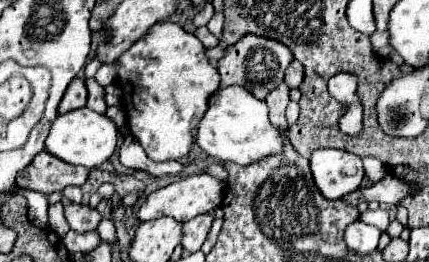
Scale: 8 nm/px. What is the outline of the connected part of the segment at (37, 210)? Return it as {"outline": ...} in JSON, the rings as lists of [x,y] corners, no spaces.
{"outline":[[[19,189],[17,194],[23,195],[28,200],[28,217],[31,222],[39,227],[48,226],[48,196],[39,192],[25,192],[24,189]]]}

